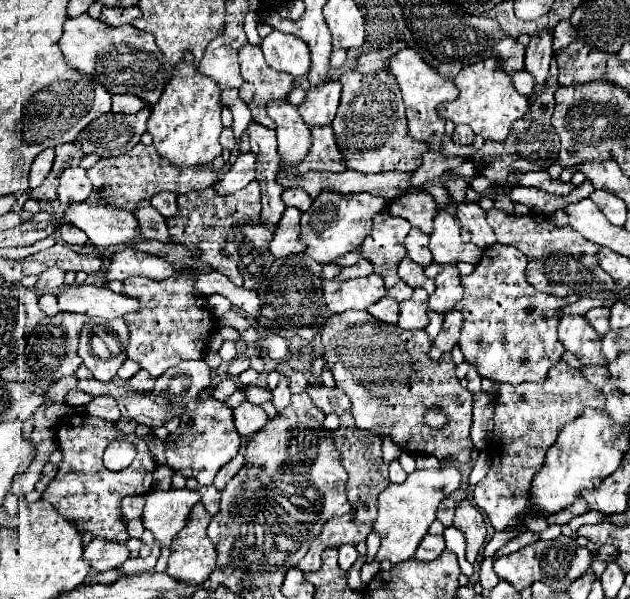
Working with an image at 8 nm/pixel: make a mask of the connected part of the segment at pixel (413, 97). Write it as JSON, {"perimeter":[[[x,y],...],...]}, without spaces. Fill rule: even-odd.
{"perimeter":[[[403,48],[389,60],[389,72],[395,76],[401,92],[403,102],[407,108],[407,120],[409,120],[409,134],[417,138],[419,142],[427,142],[431,152],[443,152],[441,140],[443,140],[443,126],[445,122],[439,118],[439,104],[455,100],[457,88],[451,80],[443,80],[435,68],[431,68],[415,50]]]}

